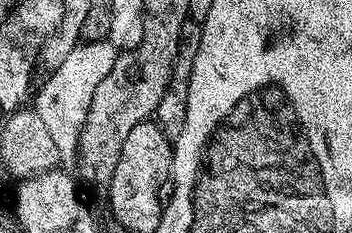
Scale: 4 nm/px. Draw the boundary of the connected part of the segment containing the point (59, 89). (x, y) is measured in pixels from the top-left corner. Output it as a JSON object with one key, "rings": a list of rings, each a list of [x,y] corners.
{"rings":[[[107,38],[96,41],[80,42],[61,66],[51,70],[42,87],[37,88],[34,111],[52,136],[54,147],[58,148],[59,164],[65,170],[73,170],[76,164],[78,139],[89,113],[90,101],[98,84],[106,79],[116,62],[117,49]]]}

